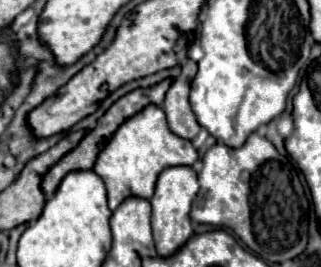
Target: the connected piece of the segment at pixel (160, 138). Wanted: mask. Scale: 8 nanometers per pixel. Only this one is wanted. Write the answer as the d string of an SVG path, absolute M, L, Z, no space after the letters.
M146 106L146 110L128 118L116 132L114 138L102 148L98 154L94 172L104 180L108 190L108 206L116 210L116 206L128 196L142 196L152 198L154 184L158 174L168 166L190 166L198 160L198 152L194 150L192 142L178 138L166 124L166 114L160 106Z

